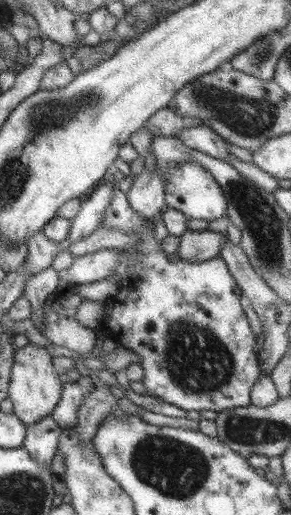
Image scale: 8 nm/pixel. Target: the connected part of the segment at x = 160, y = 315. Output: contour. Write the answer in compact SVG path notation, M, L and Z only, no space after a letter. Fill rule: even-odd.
M118 186L113 188L110 204L103 212L103 222L111 229L121 230L138 237L127 250L119 252L119 263L115 272L120 276L120 289L106 300L107 316L100 330L105 334L108 345L120 345L139 356L142 368L142 384L145 394L175 406L183 411L214 411L250 405L250 390L260 377L258 352L254 351L256 337L242 311L241 290L229 273L227 264L219 257L199 263L178 260L169 262L166 254L153 239L152 228L145 226L146 218L138 216L128 204L125 193ZM141 252L141 263L132 265L130 254Z

